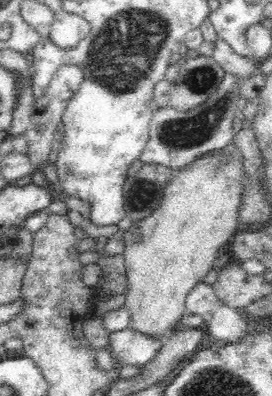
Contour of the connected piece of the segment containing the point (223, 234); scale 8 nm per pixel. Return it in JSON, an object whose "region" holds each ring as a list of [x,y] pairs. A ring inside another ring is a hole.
{"region":[[[232,141],[223,149],[198,157],[171,178],[165,186],[160,204],[153,211],[143,219],[134,221],[124,231],[122,240],[125,248],[122,254],[127,271],[127,299],[122,307],[131,314],[128,327],[132,331],[155,340],[165,339],[173,333],[173,325],[186,314],[187,295],[213,270],[219,248],[227,245],[227,241],[240,230],[238,205],[243,158]]]}

